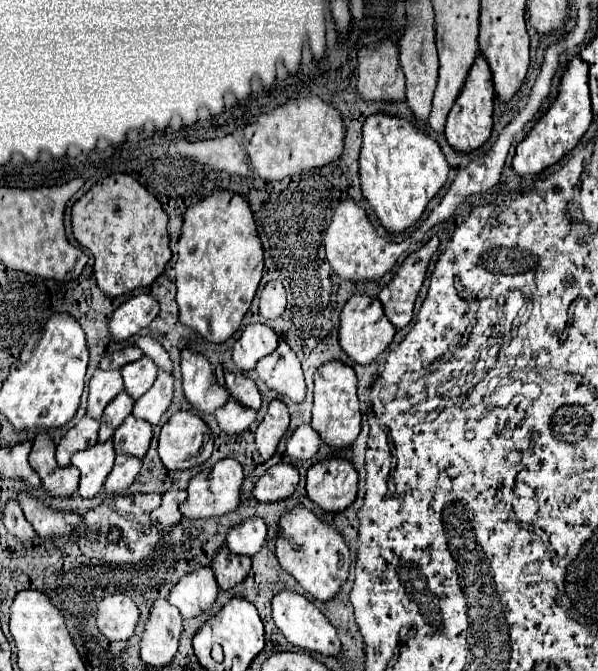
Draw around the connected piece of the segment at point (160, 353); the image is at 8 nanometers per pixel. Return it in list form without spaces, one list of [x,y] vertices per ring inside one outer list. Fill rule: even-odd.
[[[142,335],[142,337],[136,341],[136,345],[144,351],[144,355],[148,355],[148,357],[156,363],[158,369],[162,369],[162,371],[166,371],[166,373],[172,373],[172,361],[170,361],[168,353],[164,351],[164,347],[162,347],[156,339],[152,339],[152,337],[148,337],[148,335]]]

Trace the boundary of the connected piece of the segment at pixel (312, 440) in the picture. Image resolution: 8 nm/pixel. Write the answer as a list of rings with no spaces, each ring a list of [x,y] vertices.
[[[300,425],[286,443],[286,451],[292,461],[314,459],[318,453],[318,447],[320,447],[318,435],[310,429],[310,425]]]

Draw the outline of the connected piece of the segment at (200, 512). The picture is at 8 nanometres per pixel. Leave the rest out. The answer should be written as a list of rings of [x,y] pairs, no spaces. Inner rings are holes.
[[[222,459],[212,469],[200,471],[188,485],[188,499],[180,505],[180,511],[188,519],[210,519],[222,517],[230,511],[236,511],[240,505],[240,487],[244,483],[242,465],[234,459]]]

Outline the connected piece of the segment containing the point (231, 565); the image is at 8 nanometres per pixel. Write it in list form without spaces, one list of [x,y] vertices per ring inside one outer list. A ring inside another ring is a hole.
[[[222,547],[222,553],[218,553],[218,557],[212,561],[212,571],[216,575],[218,587],[222,591],[228,591],[242,583],[250,573],[250,557],[238,557]]]

